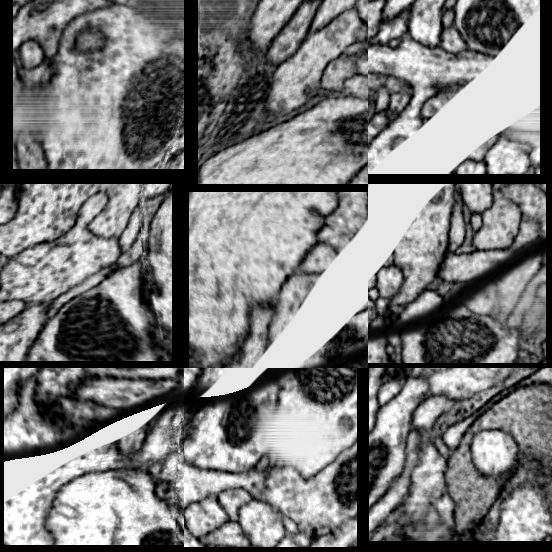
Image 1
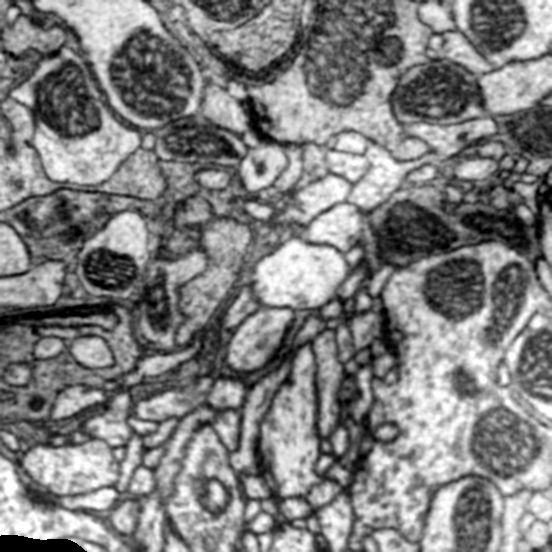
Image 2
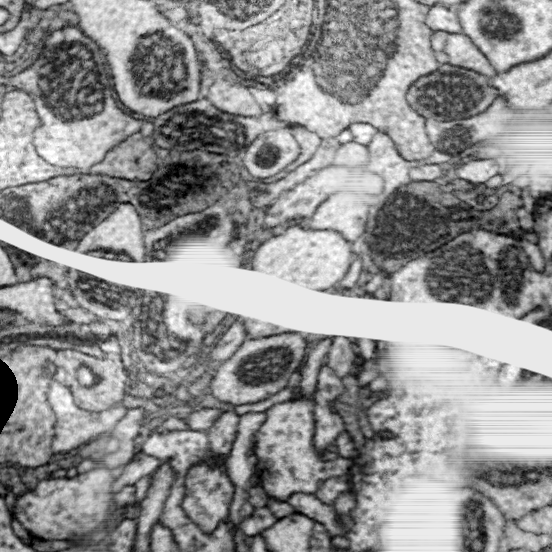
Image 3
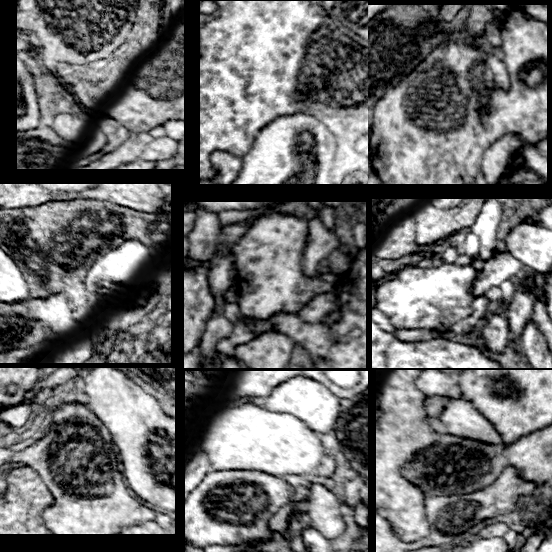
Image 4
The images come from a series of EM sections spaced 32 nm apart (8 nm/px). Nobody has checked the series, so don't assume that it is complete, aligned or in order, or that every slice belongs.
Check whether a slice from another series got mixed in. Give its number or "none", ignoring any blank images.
1

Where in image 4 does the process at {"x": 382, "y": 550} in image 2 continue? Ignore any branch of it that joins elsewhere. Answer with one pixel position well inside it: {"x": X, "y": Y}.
{"x": 228, "y": 166}

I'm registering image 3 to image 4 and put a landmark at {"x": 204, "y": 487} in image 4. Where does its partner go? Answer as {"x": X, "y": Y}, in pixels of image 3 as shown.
{"x": 236, "y": 358}

